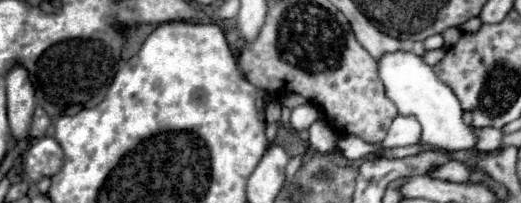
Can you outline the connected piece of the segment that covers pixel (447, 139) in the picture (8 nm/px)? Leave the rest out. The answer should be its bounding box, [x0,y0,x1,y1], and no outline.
[378,51,478,151]

